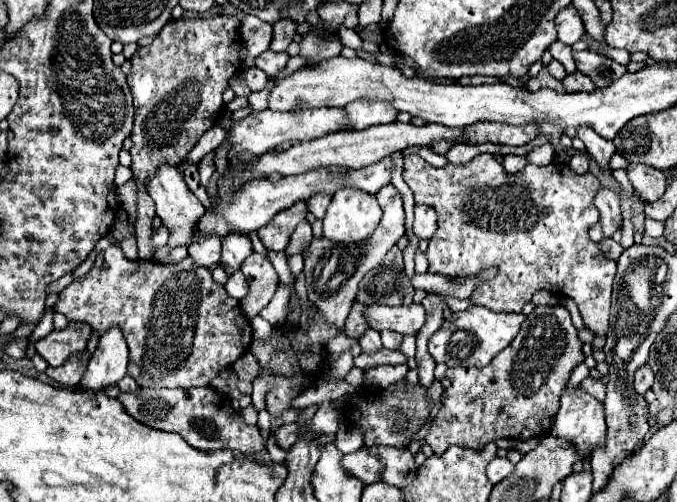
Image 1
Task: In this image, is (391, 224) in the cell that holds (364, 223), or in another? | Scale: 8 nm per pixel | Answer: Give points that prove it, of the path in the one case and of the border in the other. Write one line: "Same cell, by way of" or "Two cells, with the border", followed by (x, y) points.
Two cells, with the border (324, 236), (329, 240), (351, 246), (358, 245), (359, 242), (367, 240), (376, 230), (383, 217), (382, 208), (375, 194)

